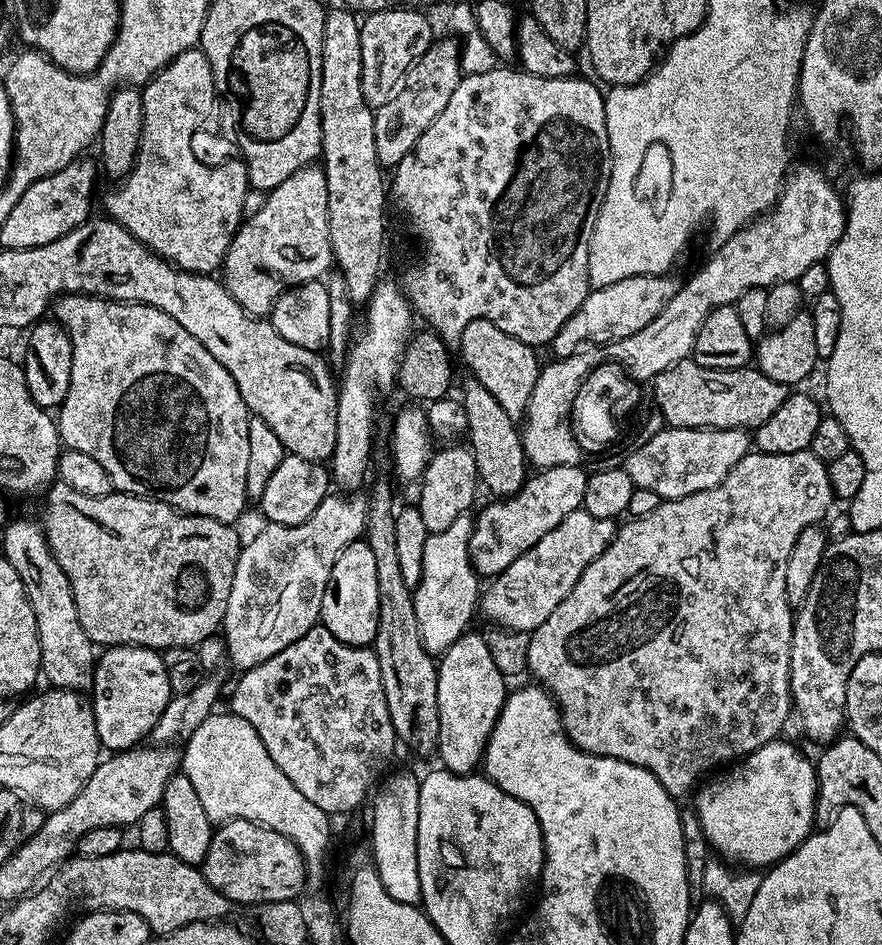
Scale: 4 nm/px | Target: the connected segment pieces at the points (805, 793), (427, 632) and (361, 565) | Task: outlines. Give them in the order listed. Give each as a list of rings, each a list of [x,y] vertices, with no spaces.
[[[777,738],[754,750],[749,756],[735,761],[731,766],[709,775],[695,789],[695,796],[694,811],[702,822],[702,830],[706,834],[711,851],[733,863],[754,870],[764,870],[789,856],[814,831],[816,765],[811,759],[808,761],[794,745],[787,744],[784,738]]]
[[[459,516],[446,530],[433,532],[426,538],[426,554],[422,554],[422,578],[412,593],[418,613],[418,634],[433,658],[443,656],[458,638],[469,631],[472,615],[477,615],[482,595],[482,580],[476,575],[470,558],[470,534],[473,517]]]
[[[362,538],[355,540],[353,544],[346,546],[346,550],[342,550],[342,554],[338,554],[338,562],[334,562],[334,570],[330,570],[330,582],[326,582],[326,594],[322,594],[319,623],[330,630],[330,634],[334,634],[338,642],[346,642],[355,648],[363,648],[375,641],[378,630],[378,573],[374,554]]]

